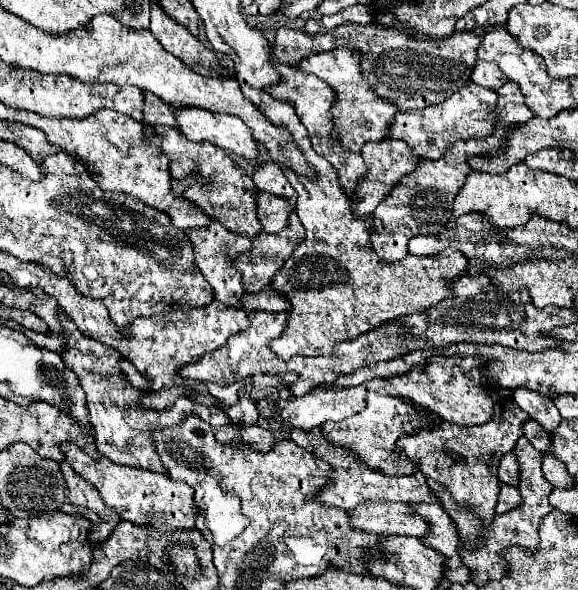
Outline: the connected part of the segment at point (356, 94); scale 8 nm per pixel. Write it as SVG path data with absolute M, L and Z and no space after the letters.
M335 49L335 51L327 51L327 53L317 53L313 57L303 59L301 63L293 65L295 69L303 71L303 73L313 73L319 79L323 79L333 91L335 91L335 103L333 103L333 129L331 129L331 137L345 149L349 151L361 151L363 143L367 141L381 141L387 135L389 123L393 121L395 115L395 107L377 97L371 87L367 85L367 81L361 77L361 69L359 69L359 53L351 51L351 49Z

